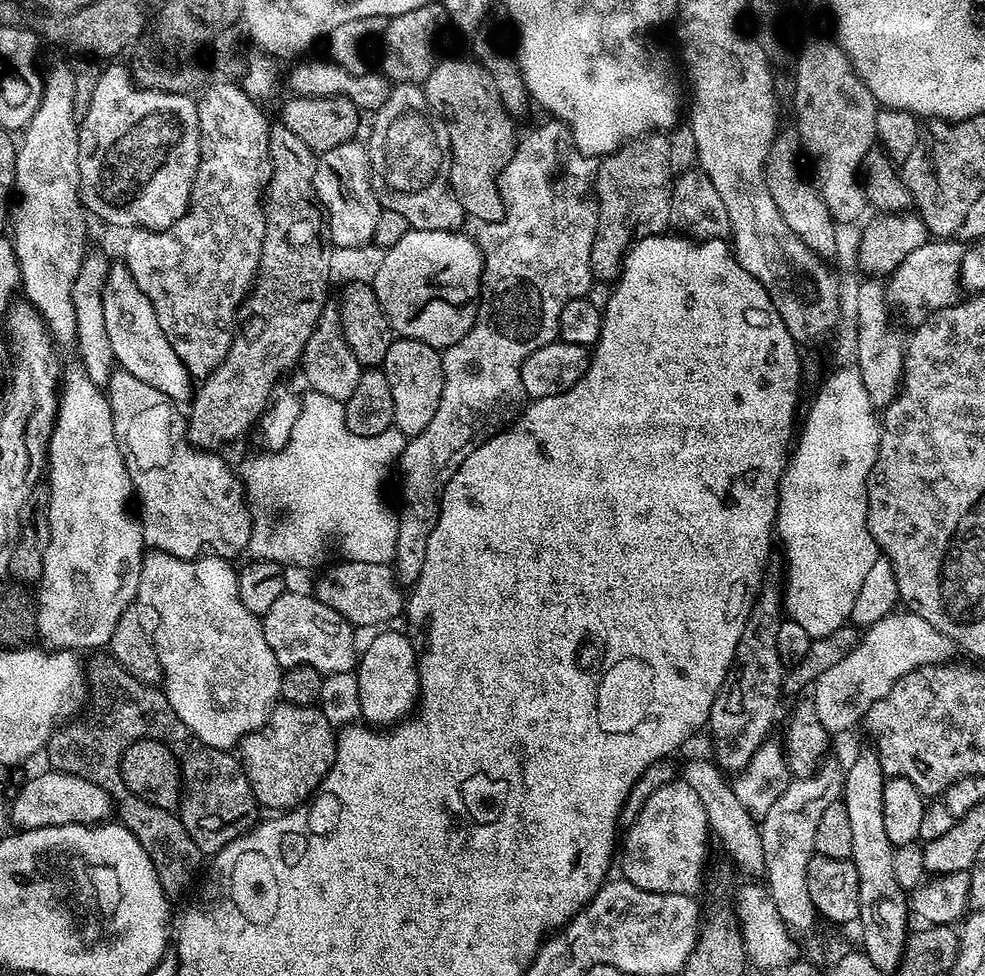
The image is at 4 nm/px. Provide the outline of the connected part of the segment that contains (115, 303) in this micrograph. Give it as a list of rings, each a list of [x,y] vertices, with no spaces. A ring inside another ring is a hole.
[[[123,262],[113,263],[108,269],[103,282],[102,310],[115,363],[123,371],[166,394],[176,403],[187,403],[194,394],[194,378],[178,354],[175,354],[166,334],[162,333],[153,303],[139,289],[134,274],[130,274],[128,265]]]

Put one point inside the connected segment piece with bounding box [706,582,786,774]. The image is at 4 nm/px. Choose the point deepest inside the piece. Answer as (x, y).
(743, 713)

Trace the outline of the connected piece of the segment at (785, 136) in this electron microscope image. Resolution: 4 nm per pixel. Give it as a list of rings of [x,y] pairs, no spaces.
[[[793,129],[779,131],[768,151],[767,162],[764,164],[764,181],[770,198],[778,208],[778,212],[786,221],[786,226],[824,259],[831,259],[836,254],[836,222],[827,208],[819,190],[811,181],[806,180],[800,170],[799,138]]]

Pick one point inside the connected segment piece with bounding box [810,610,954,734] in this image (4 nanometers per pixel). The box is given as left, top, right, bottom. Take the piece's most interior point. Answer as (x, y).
(894, 646)

